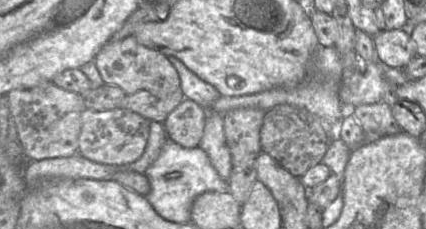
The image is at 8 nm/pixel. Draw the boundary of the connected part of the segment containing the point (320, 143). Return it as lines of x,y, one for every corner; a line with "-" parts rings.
281,104
266,111
260,130
260,143
262,152
300,178
309,168
322,161
330,140
317,115
304,108

